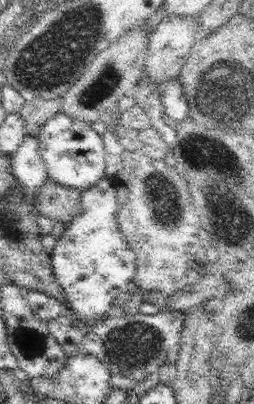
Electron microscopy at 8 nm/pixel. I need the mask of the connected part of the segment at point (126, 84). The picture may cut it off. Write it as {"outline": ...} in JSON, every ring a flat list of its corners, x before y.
{"outline":[[142,24,140,28,128,30,116,42,98,52,98,56,92,59,81,77,60,98,60,110,72,118,80,118,90,124,99,119,108,120,109,113,116,108,118,101,131,94,144,76,149,36,147,25]]}

